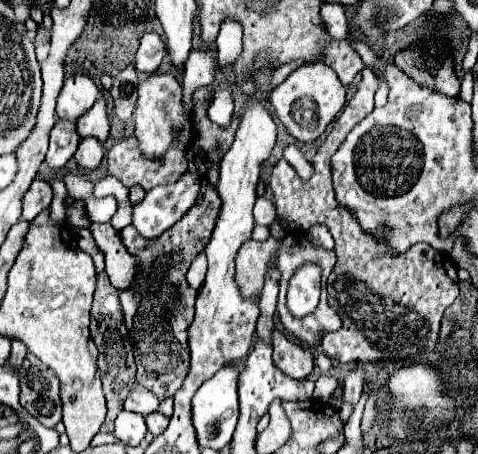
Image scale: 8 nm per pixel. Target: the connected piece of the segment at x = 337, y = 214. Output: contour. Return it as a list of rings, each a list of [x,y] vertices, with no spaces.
[[[362,72],[354,96],[350,102],[346,102],[332,128],[332,134],[328,134],[318,154],[314,156],[314,176],[308,182],[302,184],[294,174],[294,168],[284,158],[272,166],[268,178],[268,188],[272,190],[278,218],[286,220],[290,228],[300,230],[306,230],[312,224],[326,224],[336,240],[334,252],[338,262],[328,280],[328,300],[330,306],[342,316],[344,326],[338,332],[324,336],[322,350],[330,360],[342,364],[366,364],[384,360],[404,362],[418,358],[420,352],[434,350],[442,314],[460,294],[456,264],[448,254],[442,254],[428,244],[414,244],[406,256],[390,256],[386,248],[382,248],[382,244],[378,244],[372,236],[364,234],[358,228],[354,216],[350,216],[334,200],[330,160],[344,142],[346,134],[360,120],[364,120],[366,114],[372,112],[374,92],[374,74]]]

